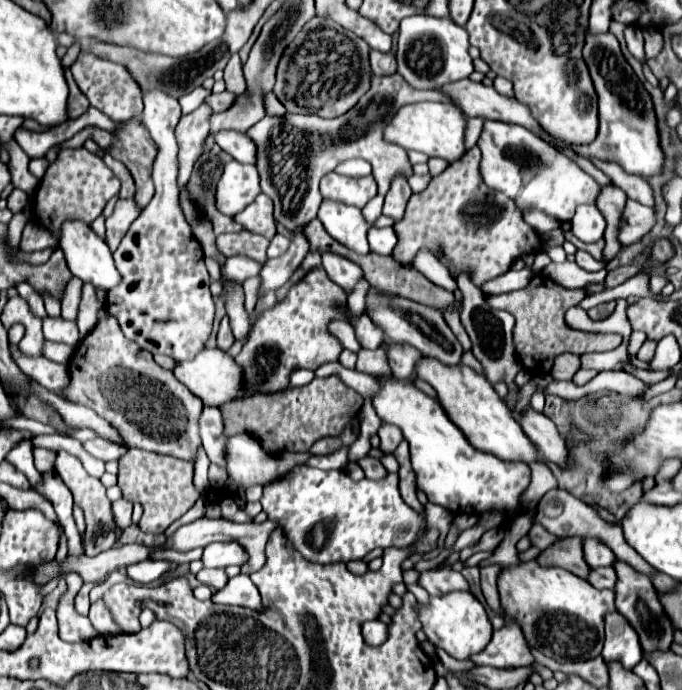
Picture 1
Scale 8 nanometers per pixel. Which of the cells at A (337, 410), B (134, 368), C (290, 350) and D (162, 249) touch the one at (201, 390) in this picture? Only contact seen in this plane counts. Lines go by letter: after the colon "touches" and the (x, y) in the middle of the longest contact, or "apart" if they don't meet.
A: touches (228, 401)
B: touches (188, 389)
C: touches (241, 373)
D: touches (191, 358)

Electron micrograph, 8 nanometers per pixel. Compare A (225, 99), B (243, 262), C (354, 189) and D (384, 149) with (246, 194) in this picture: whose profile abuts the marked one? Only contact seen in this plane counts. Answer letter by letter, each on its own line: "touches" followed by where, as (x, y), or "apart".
A: apart
B: apart
C: apart
D: touches (259, 177)

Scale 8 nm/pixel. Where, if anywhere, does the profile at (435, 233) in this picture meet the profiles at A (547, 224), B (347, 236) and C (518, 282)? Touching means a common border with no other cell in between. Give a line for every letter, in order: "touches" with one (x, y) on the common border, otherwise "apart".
A: touches (530, 225)
B: apart
C: touches (494, 277)

